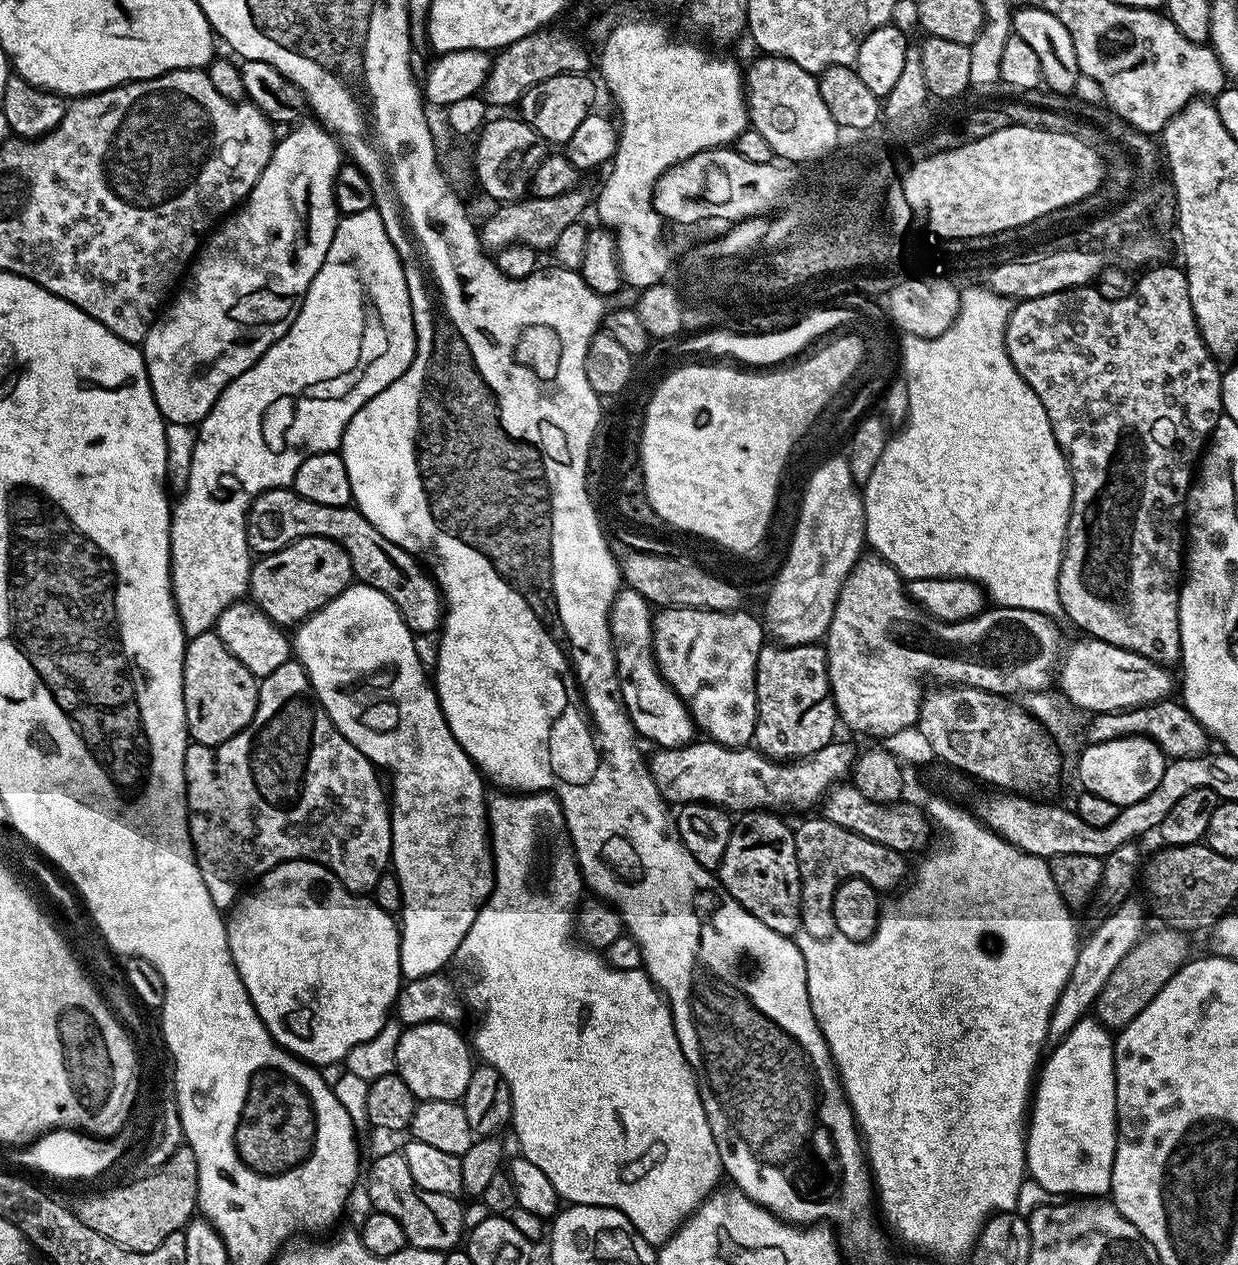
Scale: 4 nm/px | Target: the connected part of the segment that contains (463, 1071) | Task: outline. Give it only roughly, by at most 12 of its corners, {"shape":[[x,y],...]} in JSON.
{"shape":[[451,1024],[401,1031],[396,1072],[417,1101],[459,1101],[474,1052]]}

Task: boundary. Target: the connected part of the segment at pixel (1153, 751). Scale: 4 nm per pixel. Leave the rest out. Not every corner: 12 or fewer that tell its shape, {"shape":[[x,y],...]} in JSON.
{"shape":[[1149,736],[1088,744],[1080,784],[1108,804],[1138,802],[1162,782]]}

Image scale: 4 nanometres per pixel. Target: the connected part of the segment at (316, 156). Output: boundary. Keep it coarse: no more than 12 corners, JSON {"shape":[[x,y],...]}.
{"shape":[[275,141],[142,351],[196,426],[288,333],[338,223],[340,141]]}

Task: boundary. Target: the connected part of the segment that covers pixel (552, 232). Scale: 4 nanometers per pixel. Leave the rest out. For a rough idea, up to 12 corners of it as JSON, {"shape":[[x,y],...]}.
{"shape":[[583,187],[504,202],[479,225],[495,254],[511,244],[550,250],[581,223]]}

